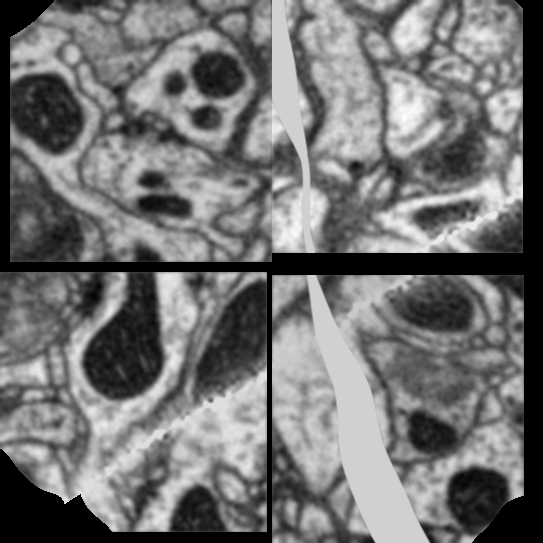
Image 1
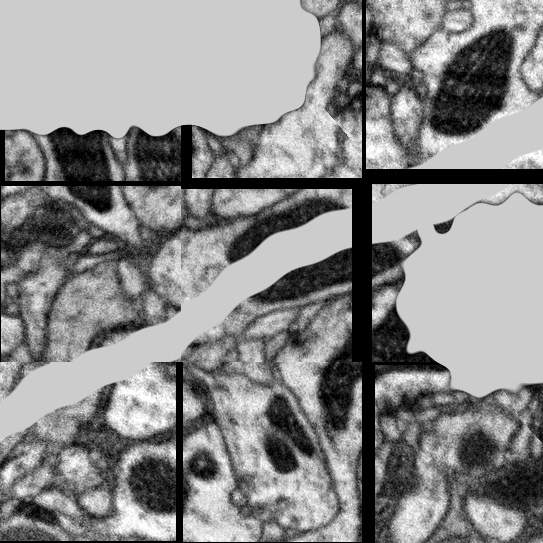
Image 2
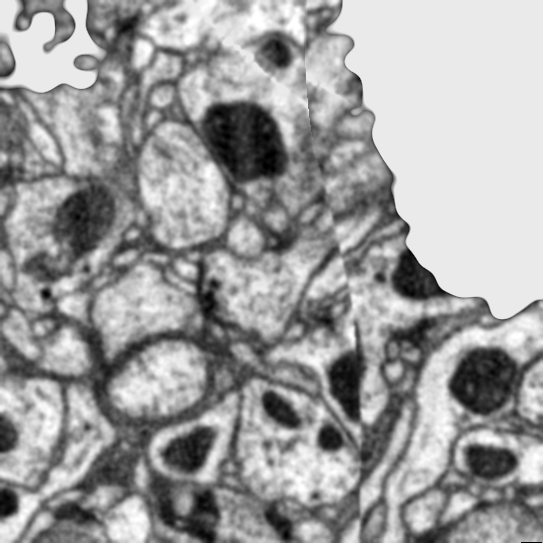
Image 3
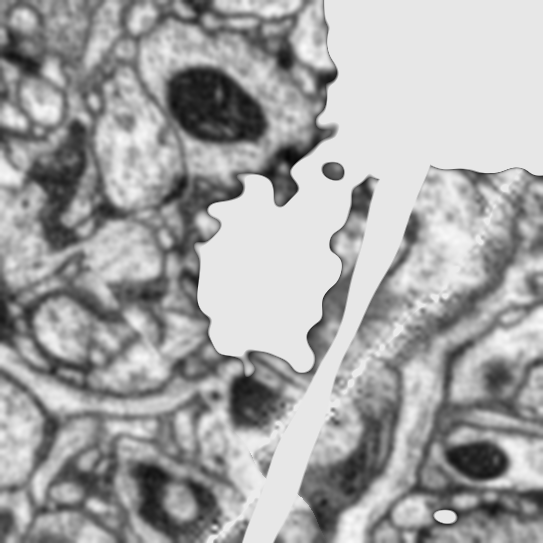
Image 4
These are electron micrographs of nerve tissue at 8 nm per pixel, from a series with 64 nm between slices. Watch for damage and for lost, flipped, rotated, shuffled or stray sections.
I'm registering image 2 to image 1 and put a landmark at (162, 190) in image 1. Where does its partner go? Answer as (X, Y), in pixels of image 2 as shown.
(282, 442)

